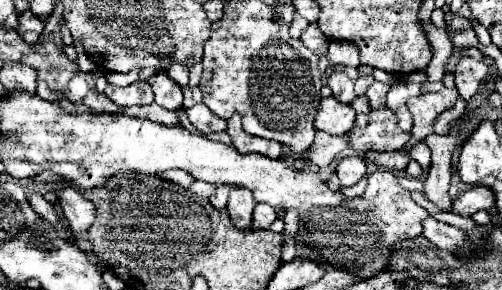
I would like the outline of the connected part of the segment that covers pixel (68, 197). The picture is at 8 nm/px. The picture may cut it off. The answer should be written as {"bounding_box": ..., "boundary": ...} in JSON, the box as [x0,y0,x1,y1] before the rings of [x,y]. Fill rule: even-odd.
{"bounding_box":[52,184,96,252],"boundary":[[[58,184],[52,192],[58,196],[58,202],[60,202],[64,216],[70,224],[70,230],[76,238],[74,240],[76,246],[84,252],[92,252],[92,244],[86,238],[86,230],[94,222],[94,212],[96,212],[94,204],[90,200],[86,200],[78,188],[68,186],[68,184]]]}

